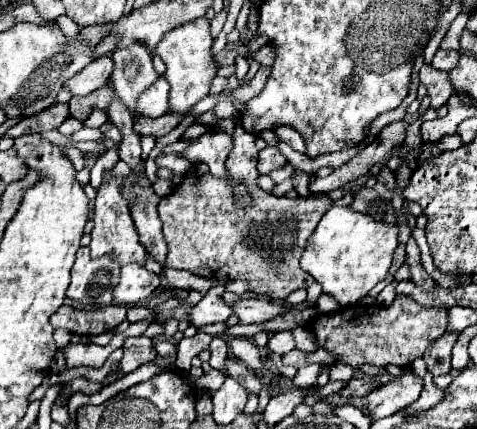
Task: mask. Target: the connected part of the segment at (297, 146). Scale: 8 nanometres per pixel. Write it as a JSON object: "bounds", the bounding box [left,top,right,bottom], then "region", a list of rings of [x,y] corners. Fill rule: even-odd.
{"bounds":[274,127,306,153],"region":[[[276,127],[276,129],[274,129],[274,133],[278,135],[278,139],[280,139],[280,141],[288,143],[294,151],[298,151],[298,153],[306,153],[304,139],[302,139],[302,137],[292,129],[292,127]]]}

